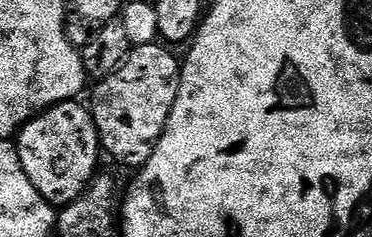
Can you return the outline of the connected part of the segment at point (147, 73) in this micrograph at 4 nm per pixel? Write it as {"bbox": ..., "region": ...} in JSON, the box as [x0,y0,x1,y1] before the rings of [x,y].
{"bbox":[92,41,182,169],"region":[[[158,41],[135,46],[122,66],[106,78],[97,80],[98,88],[94,91],[92,110],[94,120],[98,122],[98,134],[103,137],[110,134],[114,138],[105,140],[105,150],[109,154],[111,151],[126,167],[138,169],[150,160],[152,153],[162,140],[162,134],[166,131],[168,121],[172,117],[172,109],[176,105],[176,97],[180,93],[180,85],[182,84],[182,63],[169,50],[173,51],[169,46]]]}

